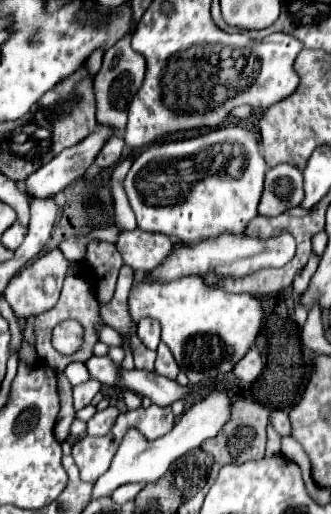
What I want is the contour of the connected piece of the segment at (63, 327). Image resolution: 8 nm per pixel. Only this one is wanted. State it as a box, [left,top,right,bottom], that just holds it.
[52,320,84,354]

